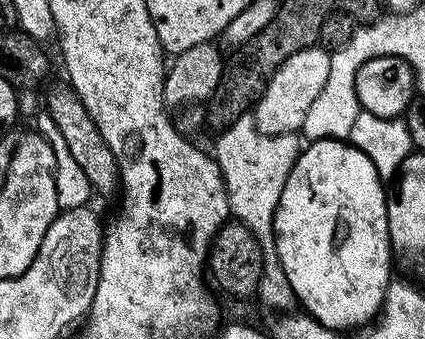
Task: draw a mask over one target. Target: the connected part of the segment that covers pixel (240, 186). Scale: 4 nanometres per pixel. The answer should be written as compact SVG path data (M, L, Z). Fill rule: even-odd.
M249 116L237 118L230 126L224 127L220 134L221 139L217 142L215 157L221 170L221 181L229 197L229 208L232 217L236 221L244 223L247 228L251 228L254 236L259 240L261 255L265 261L265 274L259 280L259 288L257 289L259 299L261 298L263 305L270 306L270 311L292 311L298 305L298 300L277 259L277 245L273 239L273 221L279 204L279 196L283 196L283 184L287 180L298 154L303 149L302 139L296 133L274 134L272 136L261 134L258 132L256 124L253 123L252 117Z

